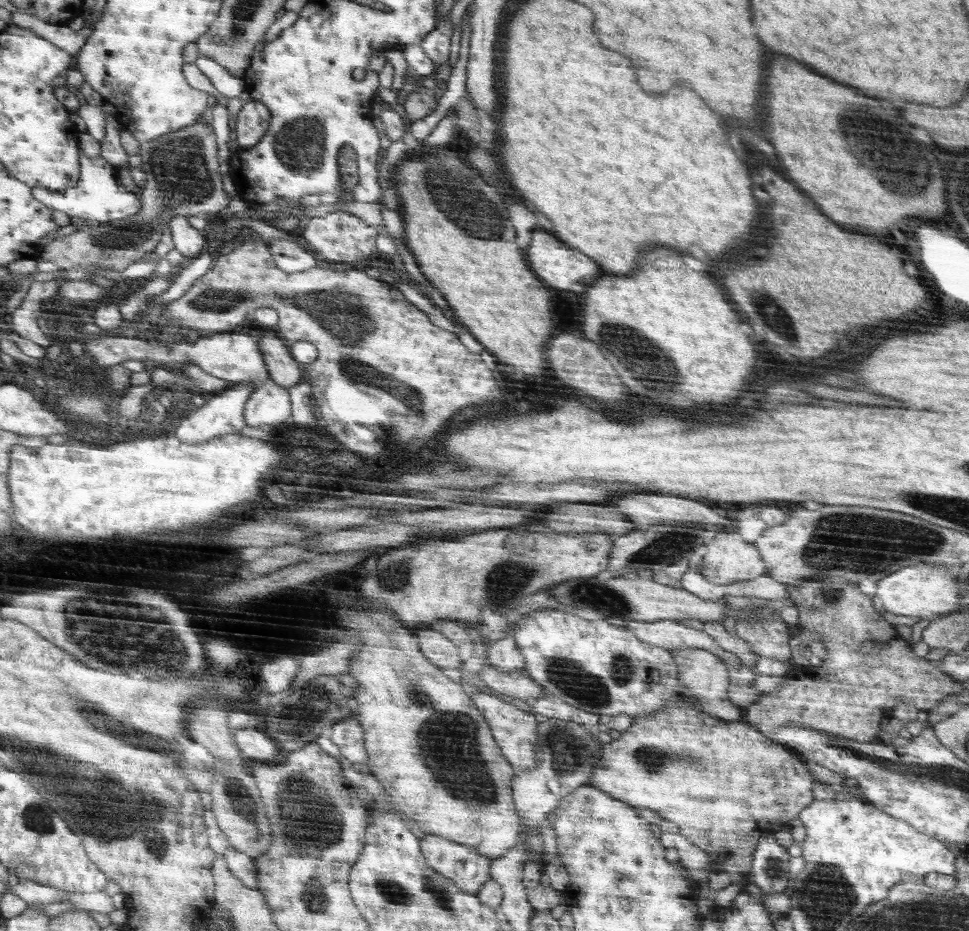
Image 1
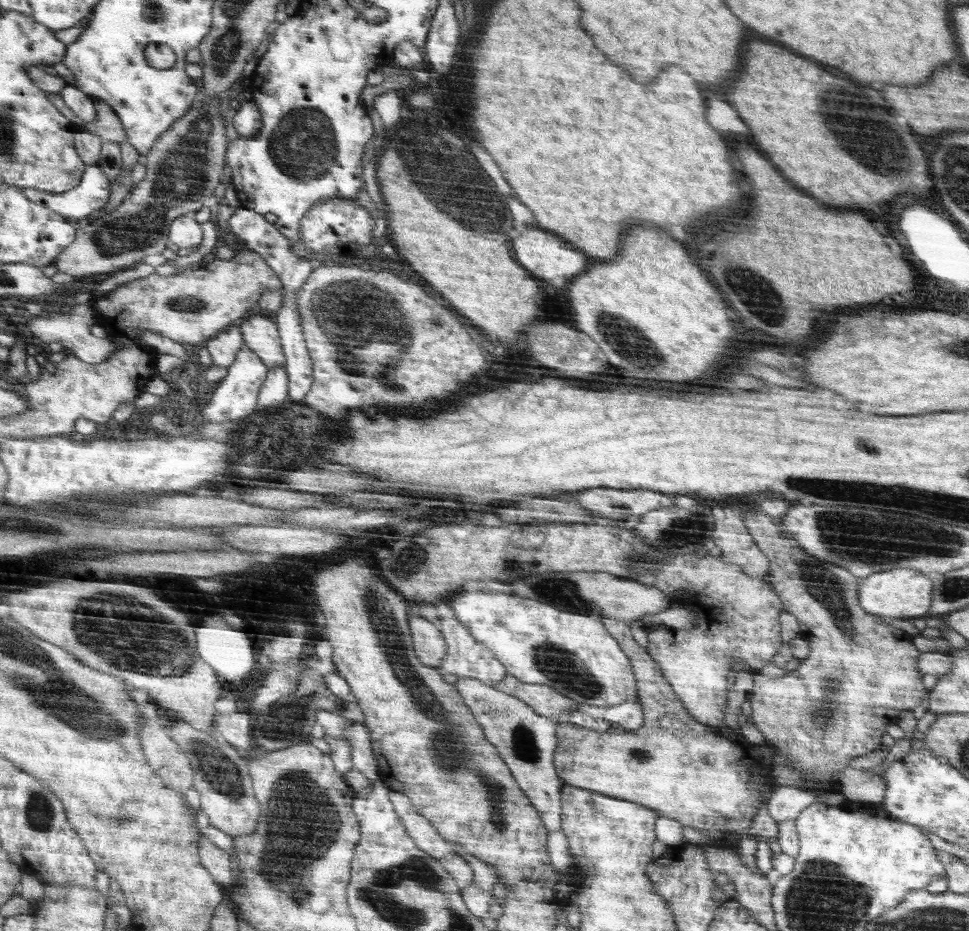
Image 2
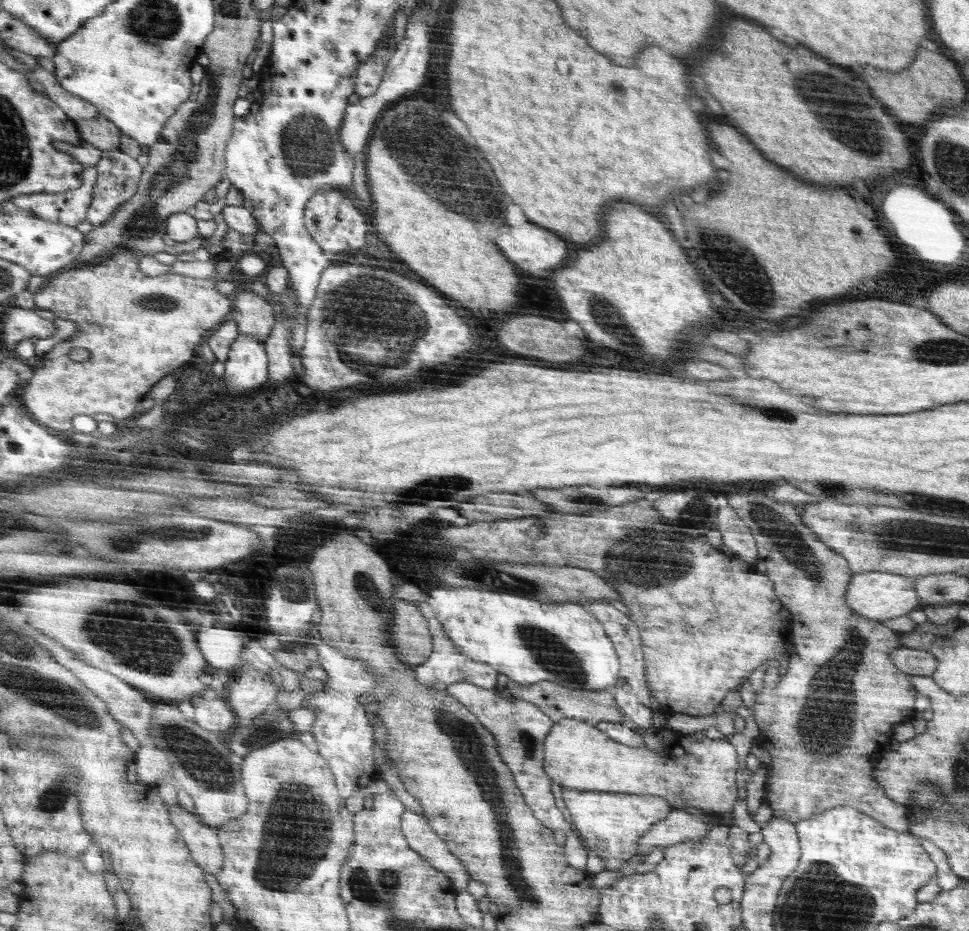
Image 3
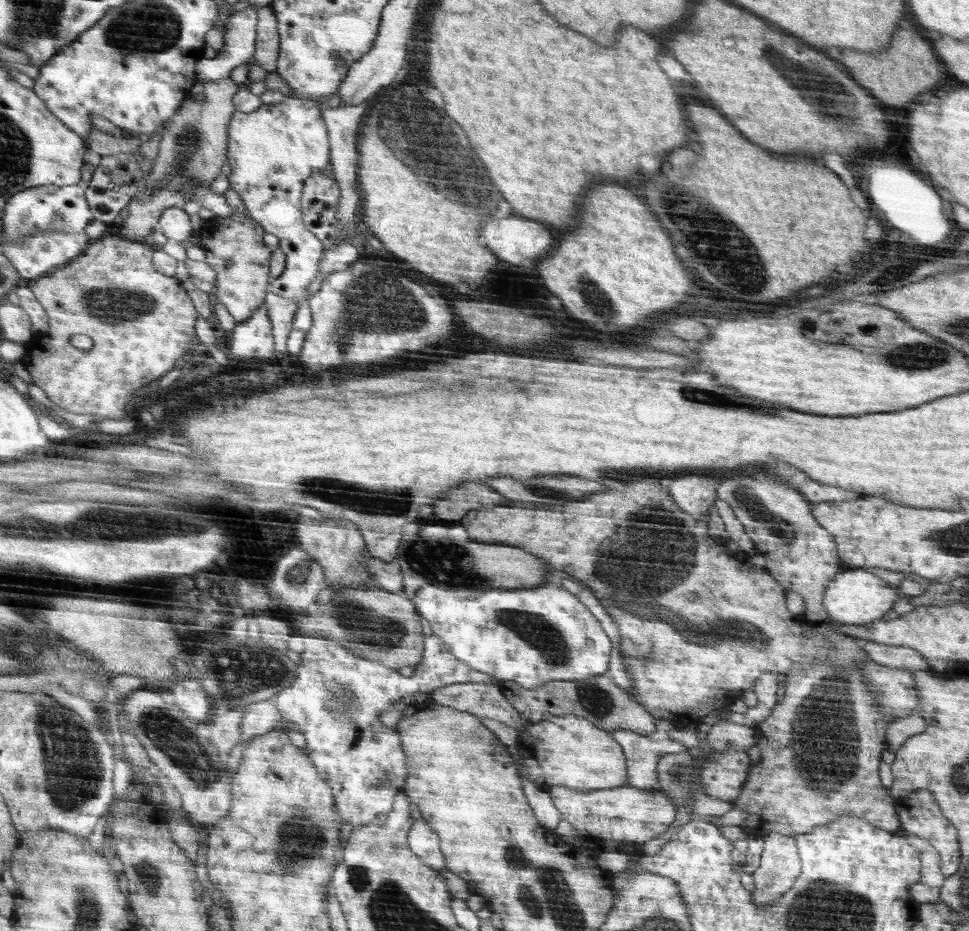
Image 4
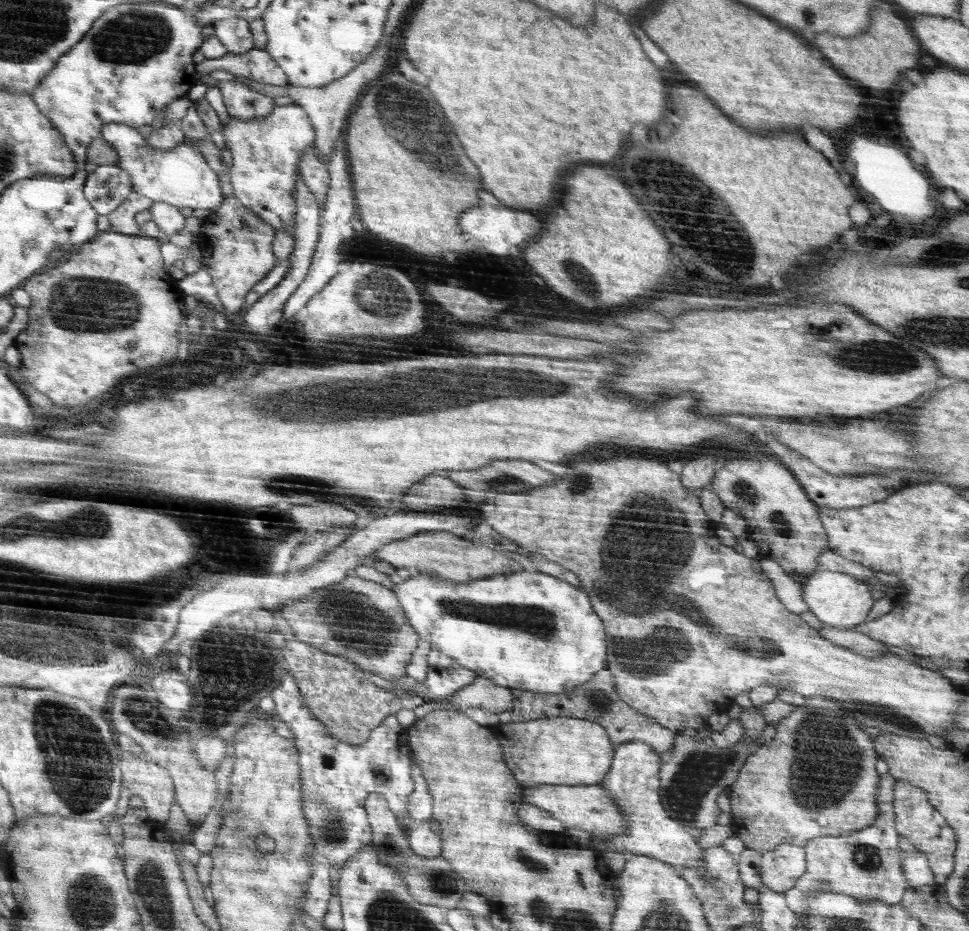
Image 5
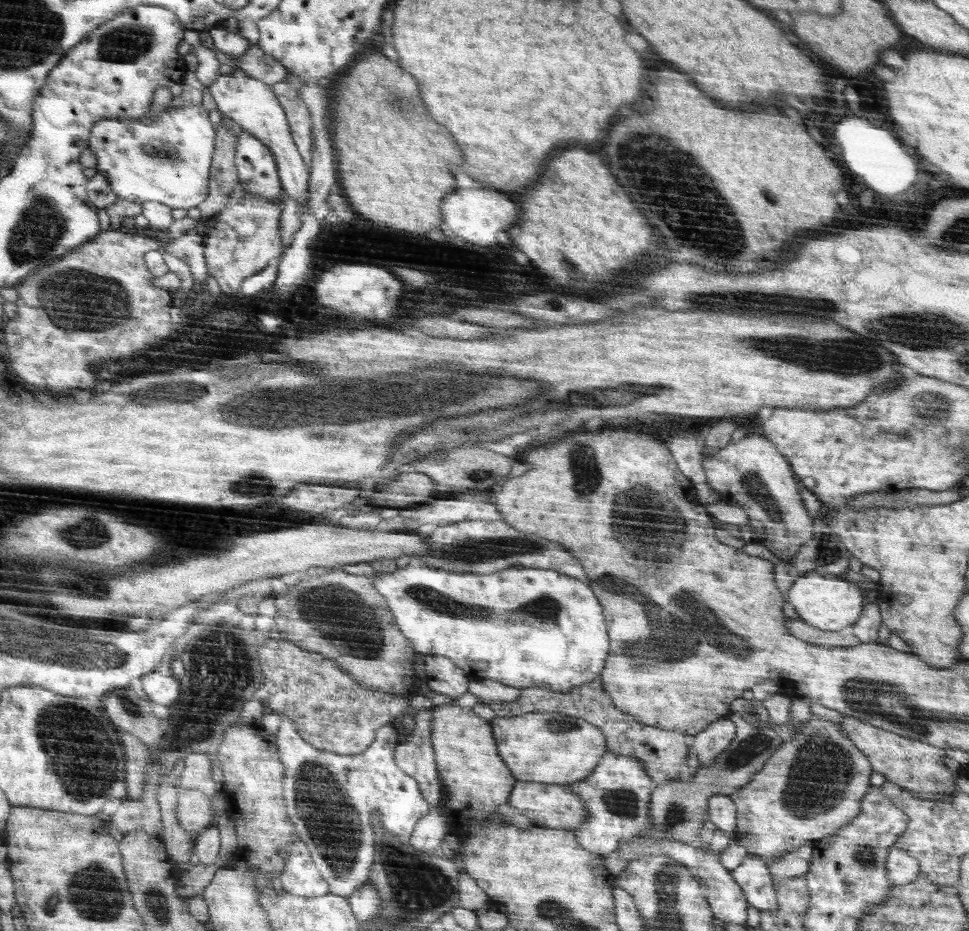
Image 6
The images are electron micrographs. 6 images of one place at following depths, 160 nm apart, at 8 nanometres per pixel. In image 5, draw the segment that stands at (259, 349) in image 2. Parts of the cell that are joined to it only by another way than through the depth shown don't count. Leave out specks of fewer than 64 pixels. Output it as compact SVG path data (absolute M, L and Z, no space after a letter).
M234 196L225 197L221 206L211 212L205 220L203 235L198 236L201 262L211 276L217 297L225 309L235 313L246 308L246 296L256 284L266 278L274 262L273 242L276 230L263 221L253 210L242 206Z

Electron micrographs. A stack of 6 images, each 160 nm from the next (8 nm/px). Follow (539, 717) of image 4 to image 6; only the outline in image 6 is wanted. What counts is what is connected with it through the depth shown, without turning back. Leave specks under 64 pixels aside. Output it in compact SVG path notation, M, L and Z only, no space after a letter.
M598 676L592 683L574 687L572 690L554 692L547 688L530 687L521 689L520 697L510 702L492 703L491 708L499 717L513 717L537 712L559 712L570 717L578 717L597 725L608 740L608 752L622 756L636 756L644 761L648 775L656 784L668 784L680 777L680 766L688 756L686 736L682 732L656 728L639 722L613 704L613 698L605 692L603 681Z

